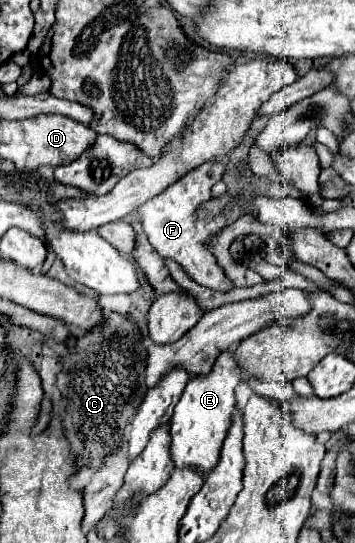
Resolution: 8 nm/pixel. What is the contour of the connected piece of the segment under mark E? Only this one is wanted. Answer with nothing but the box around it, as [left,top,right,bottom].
[170,350,242,472]

